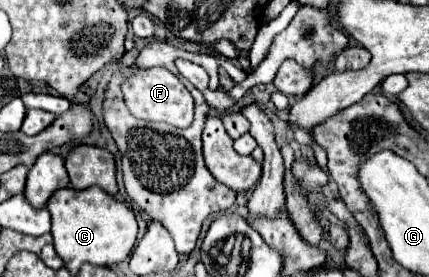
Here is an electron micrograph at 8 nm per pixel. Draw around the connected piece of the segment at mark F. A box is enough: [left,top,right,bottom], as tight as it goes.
[121,67,194,128]

